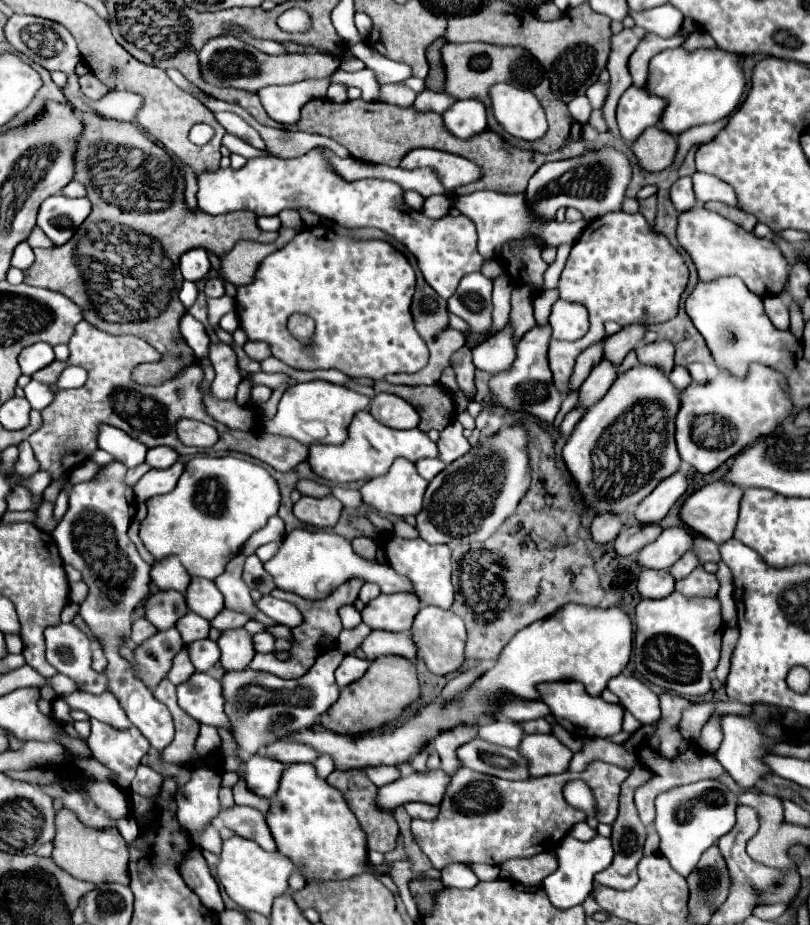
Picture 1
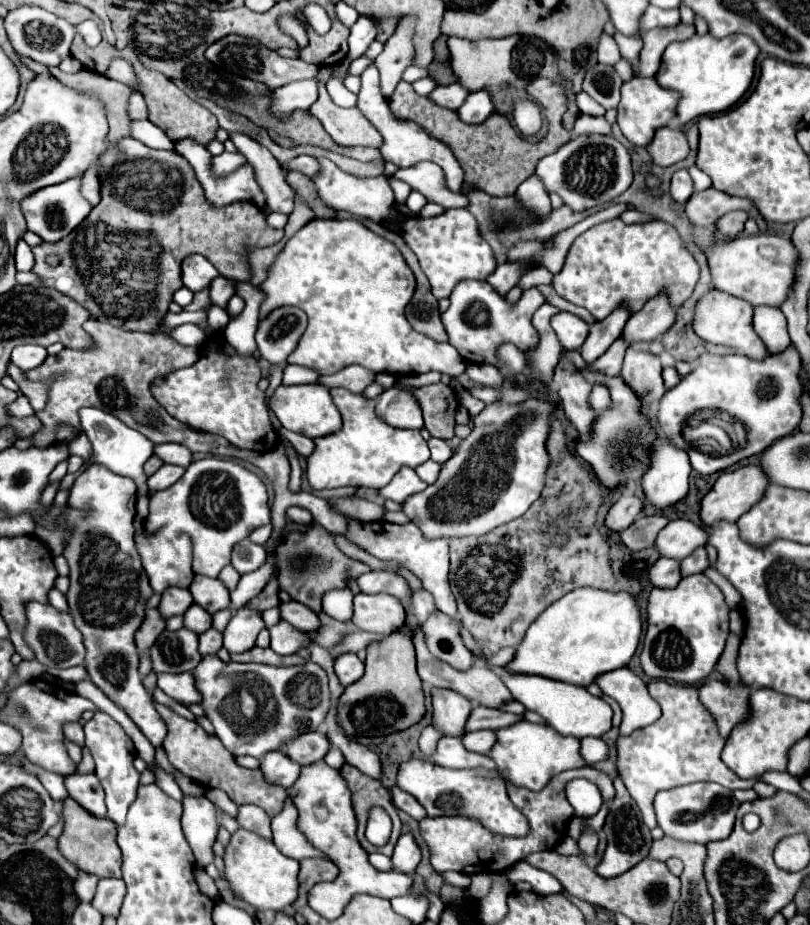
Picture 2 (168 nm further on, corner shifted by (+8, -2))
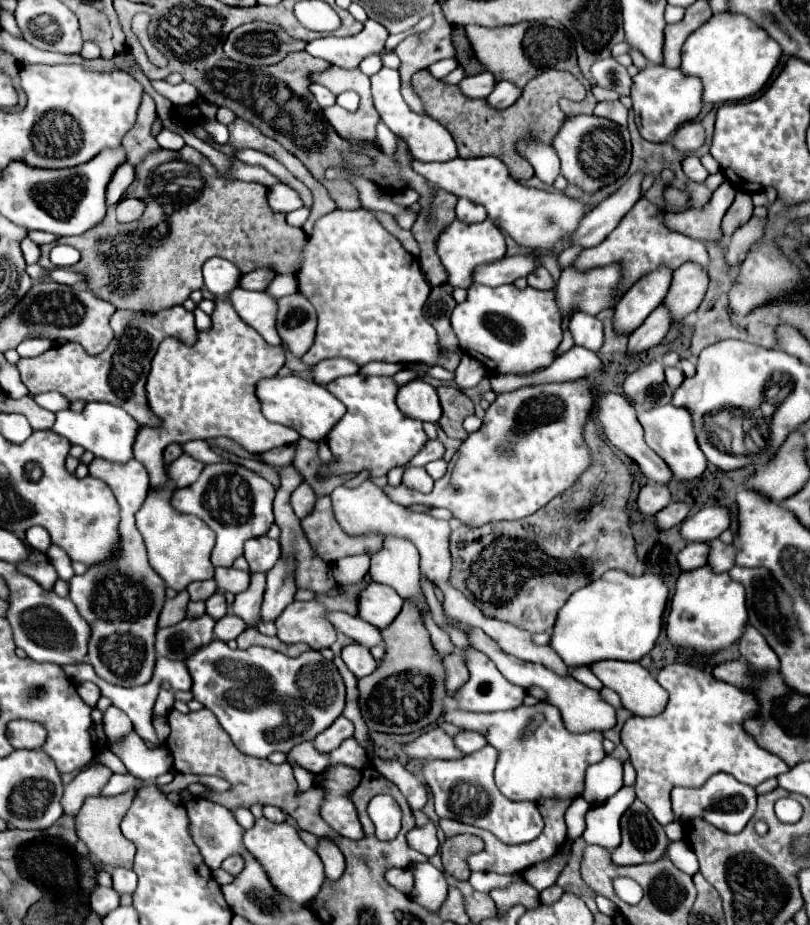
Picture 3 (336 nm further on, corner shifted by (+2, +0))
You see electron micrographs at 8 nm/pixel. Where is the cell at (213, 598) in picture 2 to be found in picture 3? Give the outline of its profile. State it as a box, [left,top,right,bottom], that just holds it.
[214,568,250,594]

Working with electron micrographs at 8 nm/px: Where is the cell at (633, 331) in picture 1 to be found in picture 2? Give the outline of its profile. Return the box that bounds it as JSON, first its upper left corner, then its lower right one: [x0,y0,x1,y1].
[622,292,676,344]

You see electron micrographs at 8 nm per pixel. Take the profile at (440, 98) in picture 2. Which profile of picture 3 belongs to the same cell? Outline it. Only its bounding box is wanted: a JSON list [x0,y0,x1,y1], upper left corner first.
[458,72,494,98]

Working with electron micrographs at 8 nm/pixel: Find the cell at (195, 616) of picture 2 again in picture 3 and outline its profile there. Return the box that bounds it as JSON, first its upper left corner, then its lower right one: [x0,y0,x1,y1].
[206,592,226,620]

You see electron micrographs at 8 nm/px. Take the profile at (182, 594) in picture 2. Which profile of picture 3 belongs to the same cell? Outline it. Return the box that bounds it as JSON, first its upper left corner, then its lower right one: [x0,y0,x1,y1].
[186,580,216,602]

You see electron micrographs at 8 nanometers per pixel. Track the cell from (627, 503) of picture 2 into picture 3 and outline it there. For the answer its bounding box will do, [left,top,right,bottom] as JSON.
[636,484,670,516]

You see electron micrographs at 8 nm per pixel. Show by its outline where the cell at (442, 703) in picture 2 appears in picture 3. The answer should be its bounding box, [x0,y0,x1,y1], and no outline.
[444,652,468,698]

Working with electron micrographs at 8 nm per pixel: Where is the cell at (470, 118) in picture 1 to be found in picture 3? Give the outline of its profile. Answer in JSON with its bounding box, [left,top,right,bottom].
[486,80,522,110]

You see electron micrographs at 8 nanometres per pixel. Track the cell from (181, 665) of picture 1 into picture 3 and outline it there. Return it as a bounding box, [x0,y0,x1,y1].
[156,614,214,662]

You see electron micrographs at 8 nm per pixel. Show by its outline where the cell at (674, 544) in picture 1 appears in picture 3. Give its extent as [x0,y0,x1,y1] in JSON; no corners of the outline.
[680,506,730,542]

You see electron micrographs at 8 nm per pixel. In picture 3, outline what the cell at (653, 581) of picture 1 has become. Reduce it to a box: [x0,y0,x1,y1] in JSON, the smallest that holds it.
[678,544,708,572]

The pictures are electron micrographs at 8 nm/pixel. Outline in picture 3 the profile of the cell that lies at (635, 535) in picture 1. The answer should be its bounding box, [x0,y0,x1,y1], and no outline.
[654,502,688,530]

